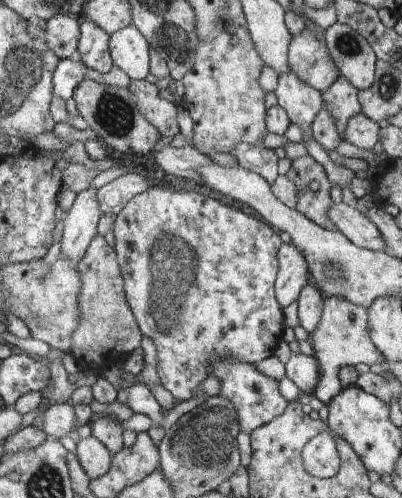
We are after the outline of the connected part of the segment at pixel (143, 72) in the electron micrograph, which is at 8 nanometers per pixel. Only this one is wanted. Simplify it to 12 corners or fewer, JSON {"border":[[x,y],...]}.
{"border":[[134,24],[113,34],[110,50],[131,80],[148,76],[148,44]]}

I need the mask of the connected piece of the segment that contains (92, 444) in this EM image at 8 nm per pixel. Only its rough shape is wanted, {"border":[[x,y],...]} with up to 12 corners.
{"border":[[92,435],[77,438],[76,455],[91,479],[110,470],[111,452]]}

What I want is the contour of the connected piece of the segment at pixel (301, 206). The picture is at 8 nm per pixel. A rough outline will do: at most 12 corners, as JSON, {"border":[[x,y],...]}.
{"border":[[308,155],[285,175],[296,186],[296,210],[322,228],[336,230],[331,182]]}

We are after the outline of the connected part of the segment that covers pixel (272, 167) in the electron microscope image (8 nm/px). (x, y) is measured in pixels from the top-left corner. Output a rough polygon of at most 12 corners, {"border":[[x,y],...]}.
{"border":[[242,143],[231,154],[240,167],[261,174],[278,178],[272,148]]}

